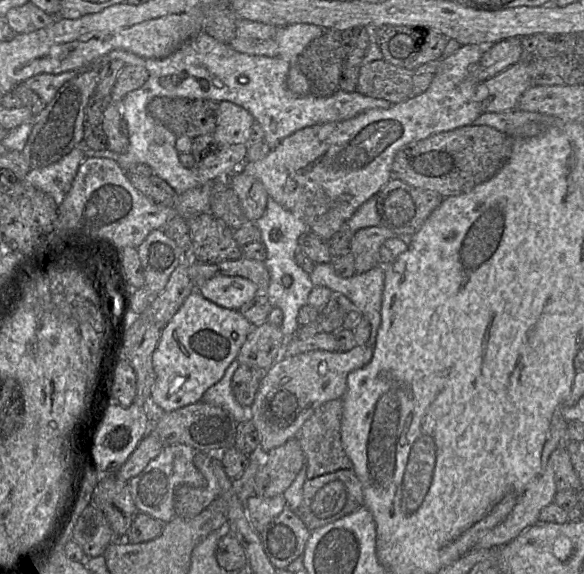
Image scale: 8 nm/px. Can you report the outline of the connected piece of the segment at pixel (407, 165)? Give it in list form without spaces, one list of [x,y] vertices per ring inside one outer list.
[[[487,125],[463,126],[403,146],[392,164],[393,178],[449,197],[464,194],[491,179],[511,156],[514,139]]]

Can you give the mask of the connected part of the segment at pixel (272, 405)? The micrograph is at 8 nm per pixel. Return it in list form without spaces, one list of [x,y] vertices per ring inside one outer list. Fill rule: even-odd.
[[[366,344],[357,345],[345,352],[325,350],[308,351],[291,357],[280,357],[263,373],[254,401],[248,408],[248,418],[253,422],[258,432],[260,444],[249,455],[249,465],[244,473],[232,481],[232,490],[243,503],[246,503],[250,496],[255,495],[255,475],[269,451],[295,438],[304,422],[320,405],[330,400],[342,398],[347,389],[348,374],[368,364],[372,359],[373,352],[374,349]]]

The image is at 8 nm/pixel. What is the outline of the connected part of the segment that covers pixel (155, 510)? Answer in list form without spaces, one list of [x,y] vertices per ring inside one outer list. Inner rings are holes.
[[[185,444],[164,446],[158,456],[152,459],[141,473],[128,481],[133,501],[140,513],[146,513],[167,523],[176,516],[174,492],[178,486],[205,486],[204,476],[193,464],[196,453],[195,449]]]

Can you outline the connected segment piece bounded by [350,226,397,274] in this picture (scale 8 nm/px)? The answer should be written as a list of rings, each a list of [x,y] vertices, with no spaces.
[[[368,227],[356,231],[350,239],[350,252],[355,260],[355,274],[369,271],[380,262],[380,247],[389,238],[397,237],[384,227]]]

